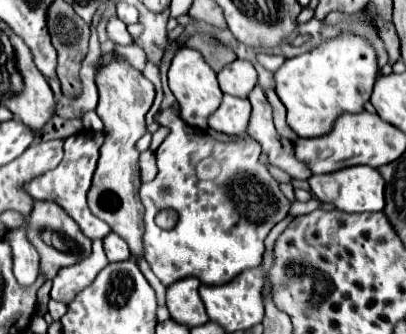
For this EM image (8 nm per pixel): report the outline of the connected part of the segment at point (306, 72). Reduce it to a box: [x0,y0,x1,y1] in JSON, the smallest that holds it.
[275,33,377,137]

